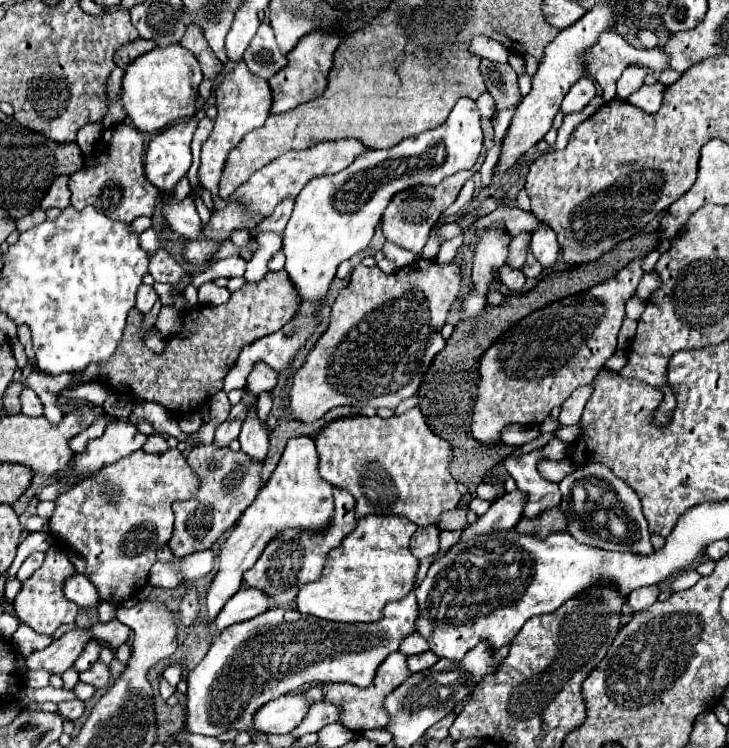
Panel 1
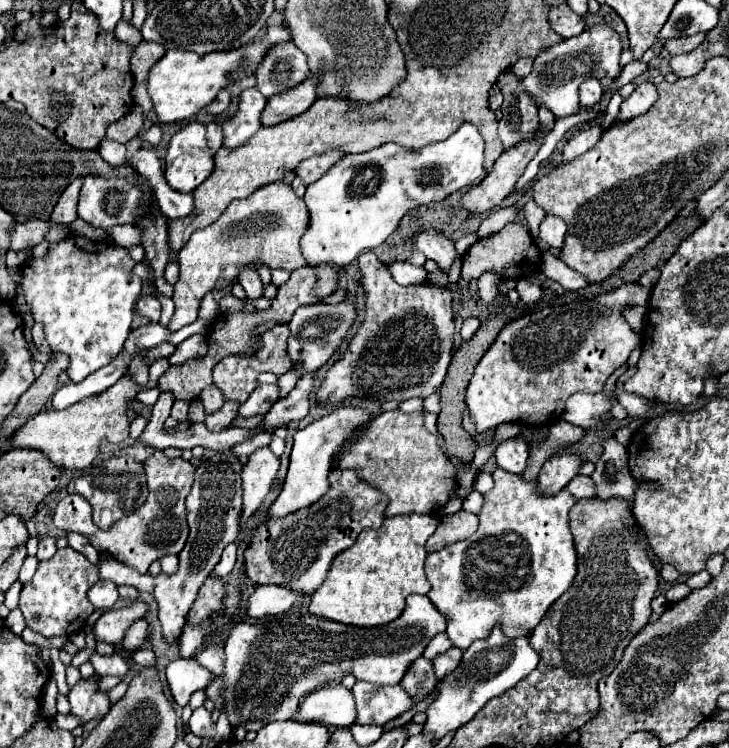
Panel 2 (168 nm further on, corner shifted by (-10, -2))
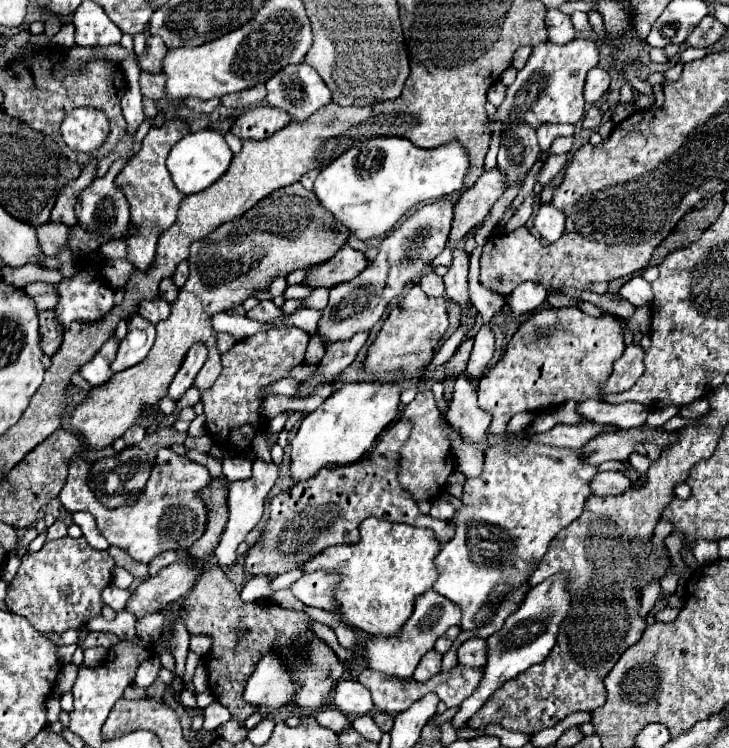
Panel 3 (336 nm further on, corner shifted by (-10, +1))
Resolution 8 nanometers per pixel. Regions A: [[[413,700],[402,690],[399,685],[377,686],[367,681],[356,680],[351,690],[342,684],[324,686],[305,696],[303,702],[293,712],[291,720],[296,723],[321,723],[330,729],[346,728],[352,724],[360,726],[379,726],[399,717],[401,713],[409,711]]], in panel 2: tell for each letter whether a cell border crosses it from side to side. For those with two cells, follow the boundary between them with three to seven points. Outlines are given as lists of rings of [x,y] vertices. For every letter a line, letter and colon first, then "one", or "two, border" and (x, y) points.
A: two, border (351, 690), (355, 707), (354, 723)

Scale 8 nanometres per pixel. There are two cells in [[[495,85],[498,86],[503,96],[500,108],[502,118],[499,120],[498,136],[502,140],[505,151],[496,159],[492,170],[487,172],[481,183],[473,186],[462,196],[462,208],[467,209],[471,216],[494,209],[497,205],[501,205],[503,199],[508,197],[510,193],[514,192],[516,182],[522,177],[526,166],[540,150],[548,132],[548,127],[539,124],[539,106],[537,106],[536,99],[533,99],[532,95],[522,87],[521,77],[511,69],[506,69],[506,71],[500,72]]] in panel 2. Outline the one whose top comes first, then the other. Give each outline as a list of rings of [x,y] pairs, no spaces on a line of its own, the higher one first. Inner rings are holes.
[[[511,69],[500,72],[495,85],[503,96],[498,136],[504,148],[508,148],[536,131],[540,125],[539,106],[522,87],[522,78]]]
[[[539,125],[532,136],[521,139],[518,143],[515,143],[515,145],[505,148],[505,151],[501,153],[500,157],[494,162],[492,170],[487,172],[487,175],[481,183],[473,186],[470,191],[467,191],[466,194],[462,196],[462,208],[467,209],[468,212],[471,213],[471,216],[476,216],[494,209],[497,205],[501,205],[503,199],[514,192],[516,182],[522,177],[526,166],[529,165],[530,161],[532,161],[536,153],[538,153],[538,150],[540,150],[547,132],[548,127]]]

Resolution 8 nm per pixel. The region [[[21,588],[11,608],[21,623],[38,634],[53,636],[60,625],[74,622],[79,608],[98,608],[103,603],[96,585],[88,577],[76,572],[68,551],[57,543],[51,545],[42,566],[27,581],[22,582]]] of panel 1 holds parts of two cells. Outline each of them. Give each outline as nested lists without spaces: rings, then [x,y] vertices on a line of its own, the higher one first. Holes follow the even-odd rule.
[[[53,543],[45,554],[42,566],[22,582],[22,589],[16,595],[11,608],[21,623],[38,634],[53,636],[56,629],[62,624],[72,623],[79,611],[78,605],[68,600],[63,593],[63,585],[68,578],[76,574],[74,564],[69,559],[68,551],[57,543]]]
[[[76,572],[68,578],[63,585],[63,593],[68,600],[78,605],[78,608],[98,608],[98,605],[103,603],[96,585],[81,573]]]

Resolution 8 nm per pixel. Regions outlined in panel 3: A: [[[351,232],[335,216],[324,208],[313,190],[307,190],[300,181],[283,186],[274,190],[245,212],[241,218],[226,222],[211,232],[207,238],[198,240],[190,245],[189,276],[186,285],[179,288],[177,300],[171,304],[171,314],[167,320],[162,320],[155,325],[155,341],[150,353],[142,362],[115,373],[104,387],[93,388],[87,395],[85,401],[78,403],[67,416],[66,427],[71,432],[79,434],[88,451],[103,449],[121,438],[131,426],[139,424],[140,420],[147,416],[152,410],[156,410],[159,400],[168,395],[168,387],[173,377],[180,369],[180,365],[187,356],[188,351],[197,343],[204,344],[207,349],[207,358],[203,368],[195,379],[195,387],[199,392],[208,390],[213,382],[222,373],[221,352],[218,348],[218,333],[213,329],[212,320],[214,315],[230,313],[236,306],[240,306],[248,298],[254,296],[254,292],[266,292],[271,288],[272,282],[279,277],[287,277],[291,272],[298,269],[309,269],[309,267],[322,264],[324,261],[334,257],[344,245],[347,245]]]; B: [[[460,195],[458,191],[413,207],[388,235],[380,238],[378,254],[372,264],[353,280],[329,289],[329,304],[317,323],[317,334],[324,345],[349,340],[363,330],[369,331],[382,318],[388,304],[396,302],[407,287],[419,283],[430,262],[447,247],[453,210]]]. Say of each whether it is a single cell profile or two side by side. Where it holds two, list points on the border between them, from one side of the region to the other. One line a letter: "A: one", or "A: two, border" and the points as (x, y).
A: one
B: one

